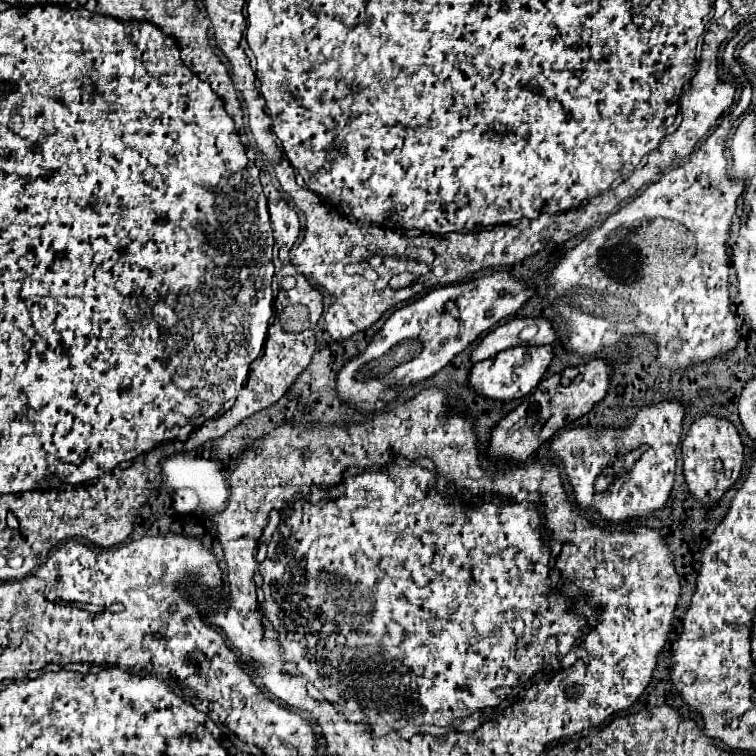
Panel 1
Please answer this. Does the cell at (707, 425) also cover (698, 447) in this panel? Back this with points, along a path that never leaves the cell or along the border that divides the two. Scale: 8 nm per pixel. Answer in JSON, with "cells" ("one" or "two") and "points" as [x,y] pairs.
{"cells":"one","points":[[705,445]]}

